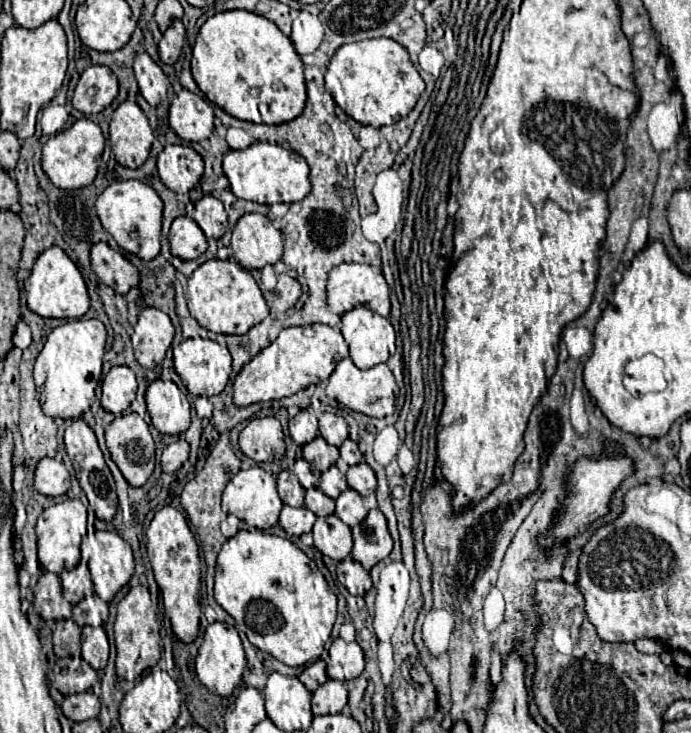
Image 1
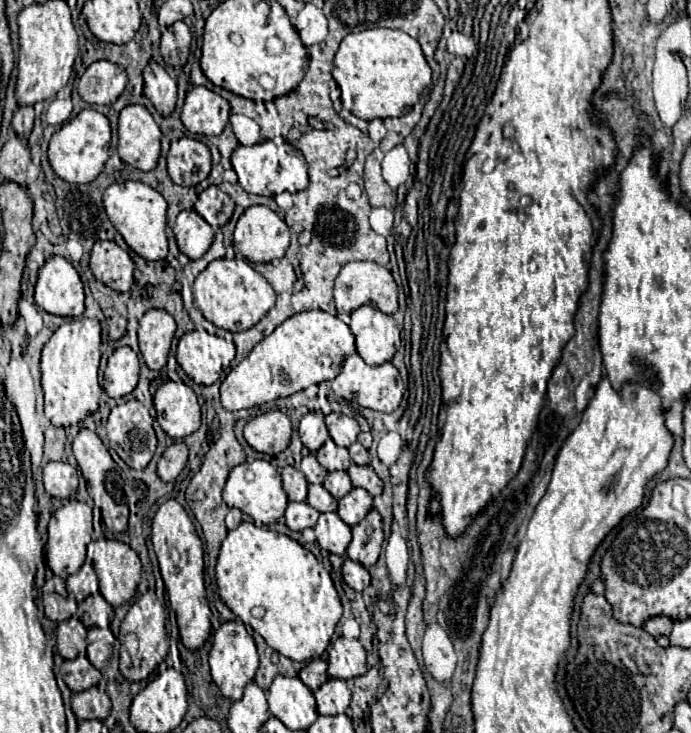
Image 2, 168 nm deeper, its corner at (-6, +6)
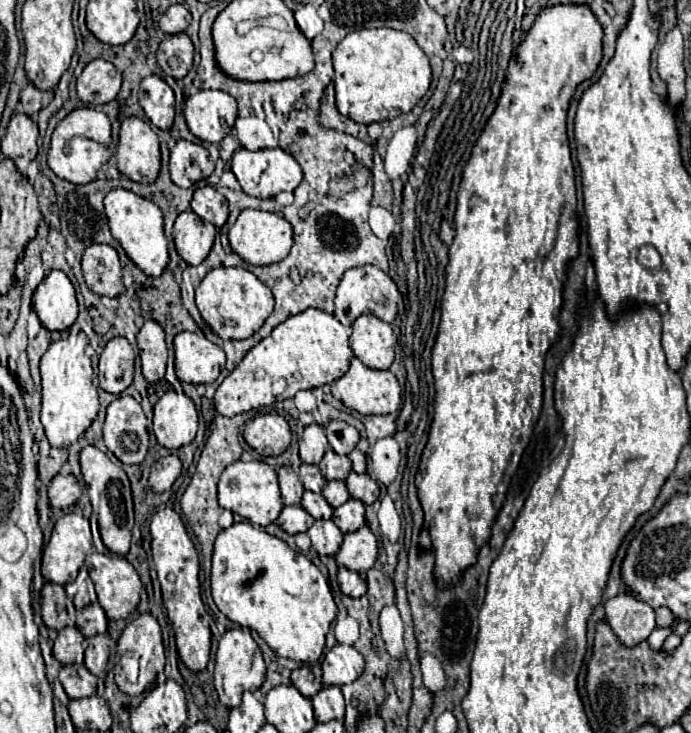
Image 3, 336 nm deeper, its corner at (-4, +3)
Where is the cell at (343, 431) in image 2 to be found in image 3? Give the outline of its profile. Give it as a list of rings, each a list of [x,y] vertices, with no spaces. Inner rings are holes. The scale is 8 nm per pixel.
[[[342,420],[330,422],[326,426],[326,436],[328,436],[328,442],[336,454],[350,454],[360,440],[358,430]]]

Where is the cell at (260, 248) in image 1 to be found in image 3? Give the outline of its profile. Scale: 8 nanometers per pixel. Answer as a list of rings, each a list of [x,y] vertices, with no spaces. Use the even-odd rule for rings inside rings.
[[[244,210],[240,212],[238,220],[228,232],[228,240],[232,250],[252,266],[268,266],[284,260],[294,244],[292,240],[292,226],[290,222],[274,212],[264,212],[264,210]]]

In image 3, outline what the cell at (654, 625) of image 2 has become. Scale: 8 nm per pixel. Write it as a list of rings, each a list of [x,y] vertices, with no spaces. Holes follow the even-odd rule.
[[[658,608],[656,610],[656,626],[670,628],[672,624],[674,624],[674,614],[668,608]]]

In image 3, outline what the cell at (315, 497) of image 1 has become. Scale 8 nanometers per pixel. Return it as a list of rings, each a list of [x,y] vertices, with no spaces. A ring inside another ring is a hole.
[[[304,492],[304,496],[302,496],[302,500],[300,500],[300,506],[312,516],[312,518],[324,518],[324,520],[328,520],[328,518],[332,518],[332,514],[334,514],[334,508],[326,502],[326,498],[322,496],[322,494],[316,494],[316,492]]]

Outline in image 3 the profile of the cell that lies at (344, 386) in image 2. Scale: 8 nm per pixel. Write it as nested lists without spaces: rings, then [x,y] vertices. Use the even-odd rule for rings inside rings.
[[[352,358],[350,370],[342,378],[332,382],[332,396],[360,414],[392,414],[400,408],[402,390],[390,370],[372,370],[364,366],[358,358]]]

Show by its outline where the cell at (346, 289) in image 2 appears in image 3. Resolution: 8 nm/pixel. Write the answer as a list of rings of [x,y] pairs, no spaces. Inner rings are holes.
[[[360,266],[360,268],[350,268],[342,276],[338,290],[336,290],[336,310],[334,316],[344,324],[350,326],[360,314],[372,314],[384,322],[394,322],[396,312],[398,312],[398,302],[402,300],[396,284],[392,278],[382,272],[376,266]]]

